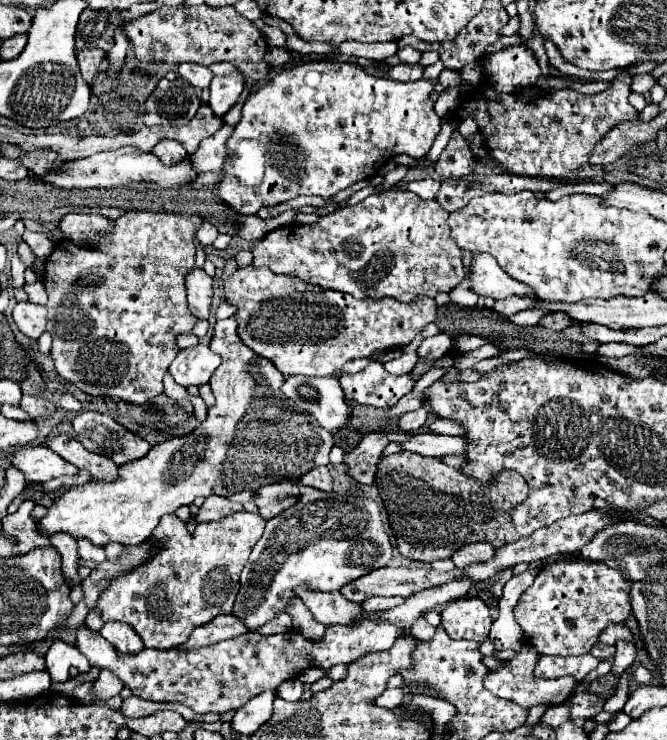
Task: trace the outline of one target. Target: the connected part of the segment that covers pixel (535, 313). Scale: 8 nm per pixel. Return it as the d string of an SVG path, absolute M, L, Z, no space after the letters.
M534 308L518 312L508 319L519 326L532 326L538 324L546 314L547 311L545 309Z

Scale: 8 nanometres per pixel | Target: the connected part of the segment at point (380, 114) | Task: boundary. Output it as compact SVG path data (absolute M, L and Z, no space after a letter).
M328 60L306 62L306 64L300 64L300 66L294 66L294 68L284 68L284 70L274 72L270 76L270 80L266 84L262 84L258 90L254 90L244 102L242 120L236 124L236 130L228 140L228 152L230 154L226 158L226 164L224 164L224 178L218 184L218 190L216 190L218 198L222 202L226 202L228 206L232 206L240 214L256 214L264 206L276 206L276 204L286 202L290 198L296 198L300 194L324 196L324 198L334 196L340 190L352 186L358 180L368 180L368 178L376 176L376 172L388 160L392 160L398 154L408 154L412 158L426 156L434 138L440 132L440 116L436 116L434 104L430 100L430 92L434 88L434 84L436 84L436 80L424 80L424 78L416 80L416 82L398 82L398 80L392 80L388 76L372 76L362 66L356 66L356 64L350 64L350 62L328 62Z

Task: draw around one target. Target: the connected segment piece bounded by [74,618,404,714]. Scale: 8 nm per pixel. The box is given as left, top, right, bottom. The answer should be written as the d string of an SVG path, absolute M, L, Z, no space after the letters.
M356 620L350 626L334 624L326 628L322 640L306 640L300 632L290 630L284 634L264 636L258 632L246 632L238 638L230 638L206 648L192 650L152 650L144 648L138 654L118 654L98 632L90 630L86 624L76 630L74 646L88 658L92 668L110 670L120 678L120 682L132 690L134 696L158 700L158 702L180 702L198 714L218 712L224 714L232 708L244 706L250 698L276 690L284 680L294 678L310 666L322 670L336 664L350 664L360 656L376 650L392 648L394 640L404 632L402 626L376 622L376 620Z

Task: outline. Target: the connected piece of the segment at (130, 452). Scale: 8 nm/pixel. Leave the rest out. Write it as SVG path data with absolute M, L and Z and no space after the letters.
M94 410L74 416L72 438L82 442L86 450L112 458L118 466L142 458L150 450L146 440L114 422L112 416Z

